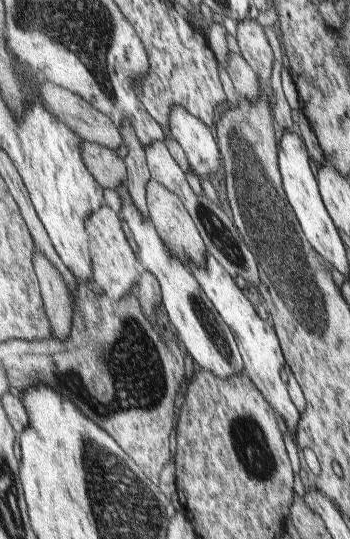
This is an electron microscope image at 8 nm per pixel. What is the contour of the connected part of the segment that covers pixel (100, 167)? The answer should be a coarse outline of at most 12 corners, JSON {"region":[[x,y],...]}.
{"region":[[88,141],[81,149],[86,166],[104,190],[125,182],[116,150]]}

